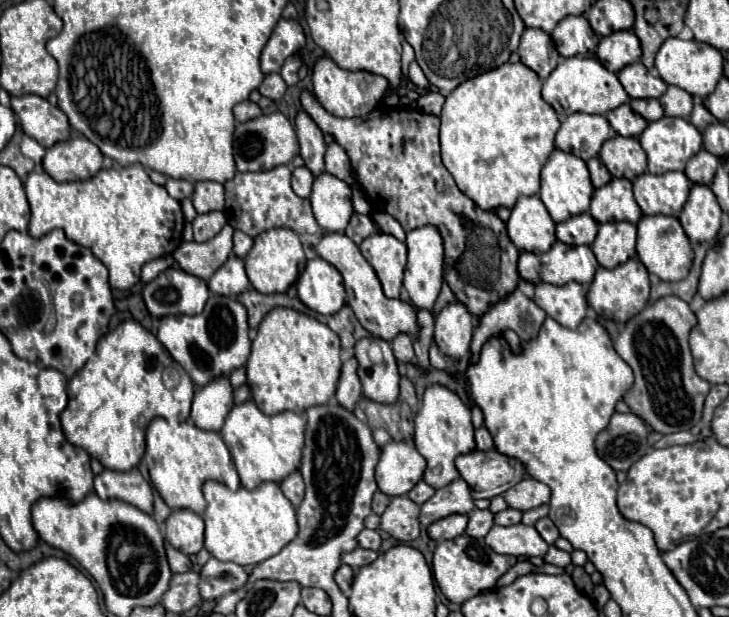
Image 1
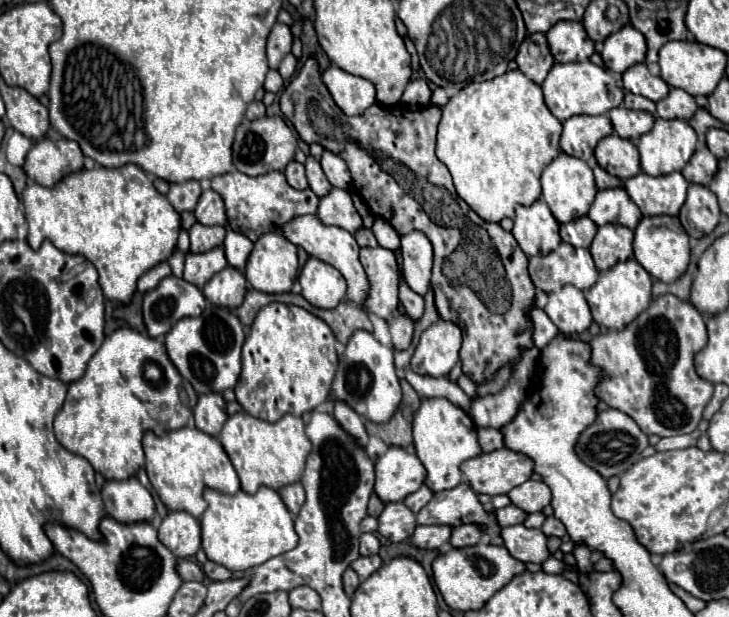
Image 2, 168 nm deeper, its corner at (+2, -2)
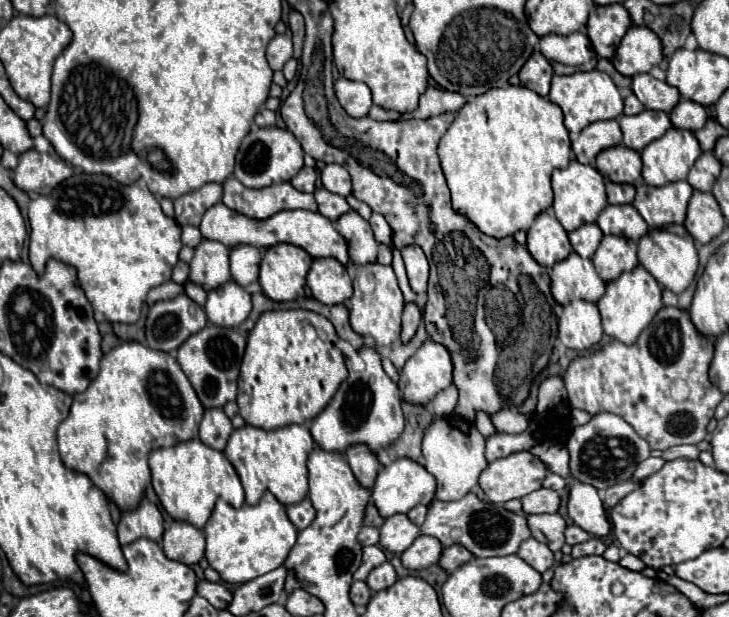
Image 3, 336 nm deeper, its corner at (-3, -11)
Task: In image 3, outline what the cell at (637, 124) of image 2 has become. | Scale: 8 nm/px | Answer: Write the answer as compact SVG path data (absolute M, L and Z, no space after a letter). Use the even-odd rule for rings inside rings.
M645 110L635 116L619 116L617 118L621 132L623 132L623 144L633 150L643 150L649 142L657 140L665 134L667 128L671 128L669 116L665 112L653 112Z

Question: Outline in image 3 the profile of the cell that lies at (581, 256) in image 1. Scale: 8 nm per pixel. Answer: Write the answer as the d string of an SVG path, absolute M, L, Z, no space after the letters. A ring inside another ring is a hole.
M571 252L567 260L551 268L551 294L559 304L569 304L571 300L597 302L605 292L605 282L595 272L589 258L581 258Z

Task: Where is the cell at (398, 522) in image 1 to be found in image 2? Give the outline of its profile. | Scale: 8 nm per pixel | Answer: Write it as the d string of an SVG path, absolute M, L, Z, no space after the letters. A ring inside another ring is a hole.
M388 503L378 517L378 533L392 543L412 537L416 529L416 515L404 503Z

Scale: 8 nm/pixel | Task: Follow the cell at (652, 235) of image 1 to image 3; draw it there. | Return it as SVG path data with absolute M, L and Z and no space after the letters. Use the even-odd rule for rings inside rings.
M669 226L669 228L651 228L641 240L639 240L639 262L643 264L643 268L647 268L655 280L675 292L681 294L691 282L693 276L697 272L699 260L697 260L697 248L695 248L695 240L689 236L689 232L683 226Z

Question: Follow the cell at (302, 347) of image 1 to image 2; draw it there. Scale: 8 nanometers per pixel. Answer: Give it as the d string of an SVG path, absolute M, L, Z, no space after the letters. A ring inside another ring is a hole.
M270 303L262 307L242 345L242 373L234 387L248 415L274 423L282 415L302 415L324 403L338 367L336 337L316 315L298 305Z

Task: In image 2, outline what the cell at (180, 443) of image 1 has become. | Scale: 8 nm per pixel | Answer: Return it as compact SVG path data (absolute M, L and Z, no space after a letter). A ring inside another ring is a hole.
M182 427L162 437L154 435L152 431L146 431L142 445L146 453L148 479L156 489L160 501L170 511L186 511L198 519L206 509L206 501L202 493L208 487L208 475L210 475L212 489L218 489L228 495L234 495L236 491L240 491L240 479L220 441L212 435L198 431L196 427Z

